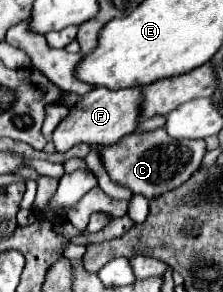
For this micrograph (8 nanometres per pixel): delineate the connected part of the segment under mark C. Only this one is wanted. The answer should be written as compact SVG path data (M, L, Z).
M155 129L149 133L125 135L119 143L99 147L99 151L113 183L131 189L131 193L135 195L153 199L157 195L177 189L199 169L201 159L205 155L205 141L203 139L177 141L169 137L163 129Z

